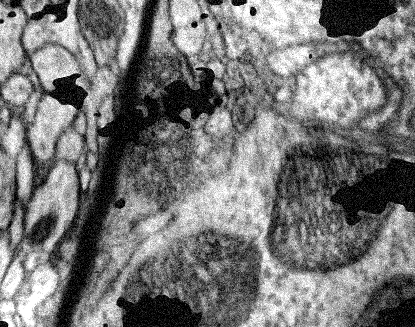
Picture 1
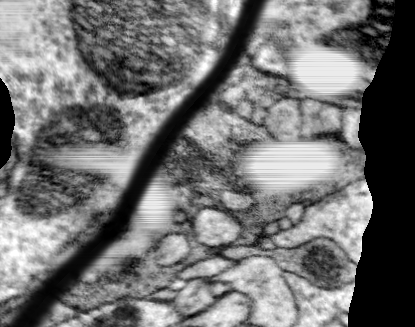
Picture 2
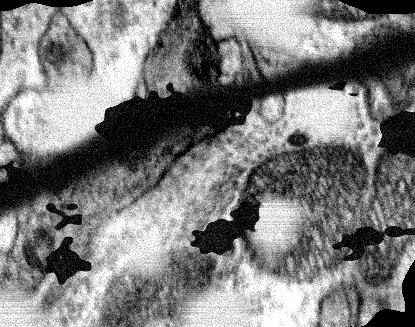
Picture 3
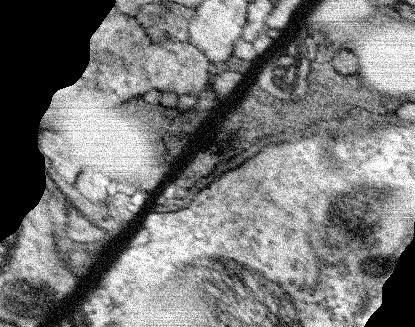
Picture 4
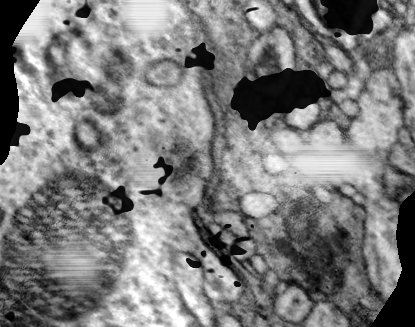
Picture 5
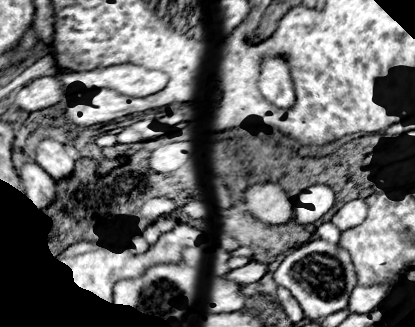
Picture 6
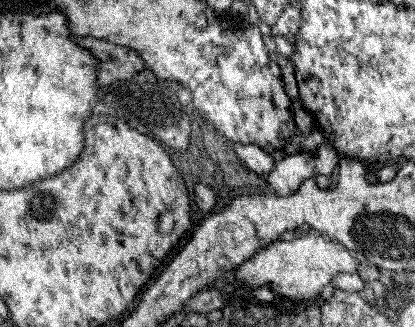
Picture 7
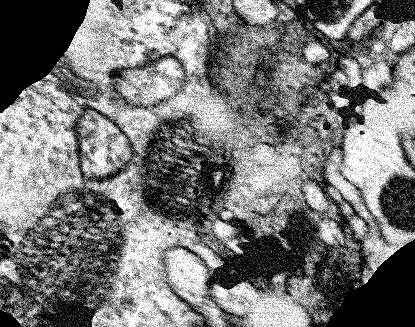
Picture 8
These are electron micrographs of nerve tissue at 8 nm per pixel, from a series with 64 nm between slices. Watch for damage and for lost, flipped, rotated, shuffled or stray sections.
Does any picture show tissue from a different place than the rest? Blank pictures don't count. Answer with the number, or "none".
7

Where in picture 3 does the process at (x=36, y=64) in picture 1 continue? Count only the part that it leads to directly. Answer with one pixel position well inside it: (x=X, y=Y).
(x=37, y=123)

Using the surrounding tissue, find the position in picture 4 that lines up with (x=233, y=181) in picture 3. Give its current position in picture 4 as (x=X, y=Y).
(x=237, y=243)

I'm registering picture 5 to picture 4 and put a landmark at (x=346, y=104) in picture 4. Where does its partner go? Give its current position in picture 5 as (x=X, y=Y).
(x=204, y=26)

